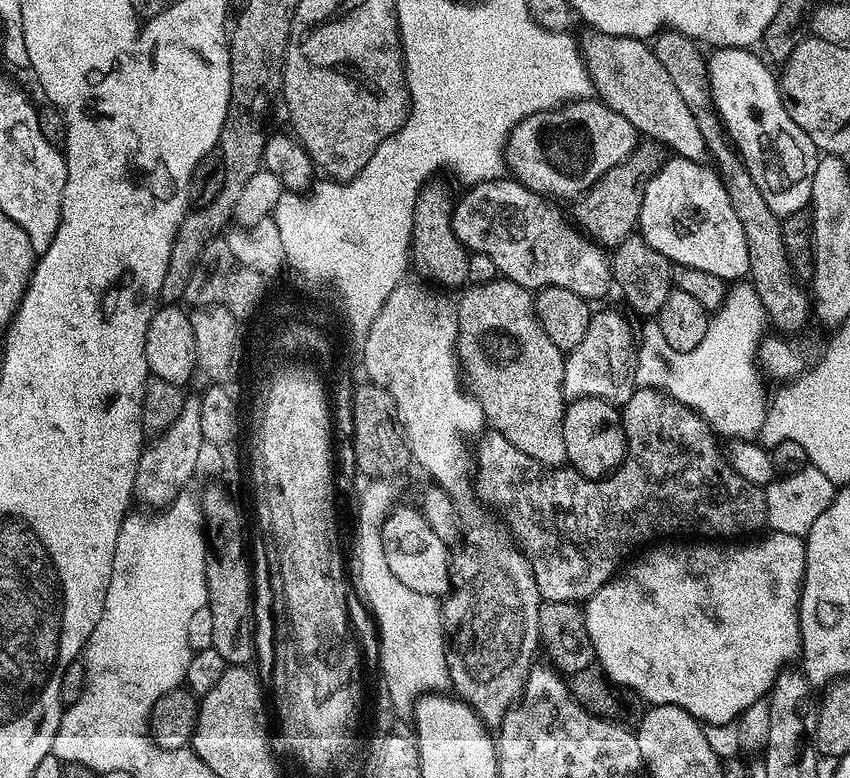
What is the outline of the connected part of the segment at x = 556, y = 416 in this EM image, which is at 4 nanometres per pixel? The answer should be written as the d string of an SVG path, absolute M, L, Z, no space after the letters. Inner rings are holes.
M497 278L490 281L489 284L478 284L469 287L468 293L464 296L464 305L459 305L458 311L460 314L460 336L456 340L456 351L458 362L462 367L463 373L472 379L475 395L478 397L481 404L484 406L484 417L489 425L493 424L502 435L509 441L511 447L517 448L522 454L526 454L530 458L534 458L539 464L545 468L559 468L568 459L566 454L566 438L562 434L562 426L564 425L564 410L566 401L563 396L563 370L565 353L561 352L558 346L554 346L554 342L550 342L550 338L546 338L546 330L542 330L542 326L536 317L536 306L534 296L529 289L518 286L513 280L505 280Z

